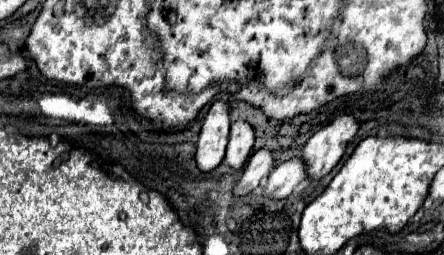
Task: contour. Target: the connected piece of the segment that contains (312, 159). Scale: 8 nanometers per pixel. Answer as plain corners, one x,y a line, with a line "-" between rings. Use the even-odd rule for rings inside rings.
344,114
332,124
316,130
314,136
304,146
304,162
308,162
308,180
322,180
342,158
346,144
358,132
358,122

